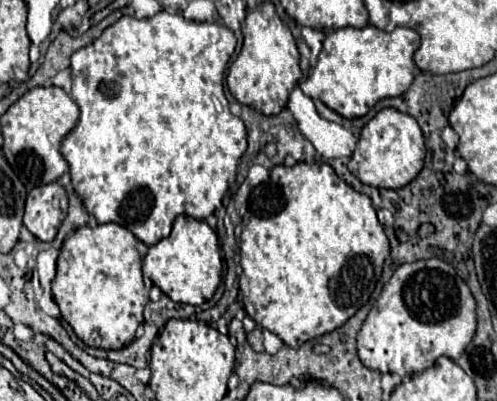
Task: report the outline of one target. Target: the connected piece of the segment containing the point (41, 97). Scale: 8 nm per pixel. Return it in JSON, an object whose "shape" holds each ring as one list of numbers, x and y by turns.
{"shape":[[35,87,27,91,21,99,17,99,1,117,1,133,3,133,3,153,13,167,13,171,21,177,27,189,37,185,45,185,57,181,63,173,69,171,67,161,63,159,59,147,63,137,77,125,79,109,73,99,61,87]]}

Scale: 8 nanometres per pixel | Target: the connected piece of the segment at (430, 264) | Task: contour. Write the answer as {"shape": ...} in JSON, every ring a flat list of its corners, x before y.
{"shape":[[425,259,415,263,401,265,389,283,383,287,375,307,369,311,359,335,357,335,357,351,363,365,369,369,377,369,381,373,421,373,431,367,441,355,449,359,461,357,469,341,475,337,477,315,475,315,475,299,465,285,465,281,455,273,455,269,441,259]]}

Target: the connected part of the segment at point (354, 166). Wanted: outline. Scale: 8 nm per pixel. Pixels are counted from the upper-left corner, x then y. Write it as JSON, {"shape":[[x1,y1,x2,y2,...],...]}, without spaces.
{"shape":[[381,109,361,129,357,149,355,149,355,153,351,155,351,161,349,161,349,171,355,177,359,177,361,183,365,183,365,185,379,187,379,189,401,189,409,181,413,181,417,177,417,173,423,169,423,159,425,159,425,141,423,141,423,133,421,133,421,127,417,125,417,121,411,115,401,113,397,109]]}

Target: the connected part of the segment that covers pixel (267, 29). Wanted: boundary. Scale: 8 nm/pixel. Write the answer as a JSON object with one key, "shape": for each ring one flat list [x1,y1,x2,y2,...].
{"shape":[[271,1,259,3,255,9,249,9,243,23,243,47,229,67,227,85,233,97,241,105,257,107,265,115,277,115,289,99,291,89,301,79,299,69,299,51,295,47,295,39,287,25,279,19]]}

